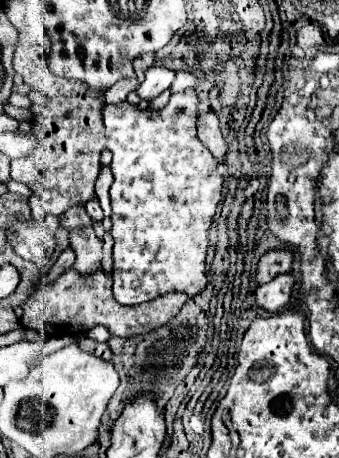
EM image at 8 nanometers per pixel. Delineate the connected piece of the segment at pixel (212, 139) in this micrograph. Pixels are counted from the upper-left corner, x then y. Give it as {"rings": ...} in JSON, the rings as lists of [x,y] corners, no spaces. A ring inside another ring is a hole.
{"rings":[[[214,112],[200,114],[200,118],[198,118],[198,138],[214,154],[214,158],[218,162],[224,162],[226,152],[228,152],[228,146],[226,146],[224,138],[222,138],[218,116]]]}

